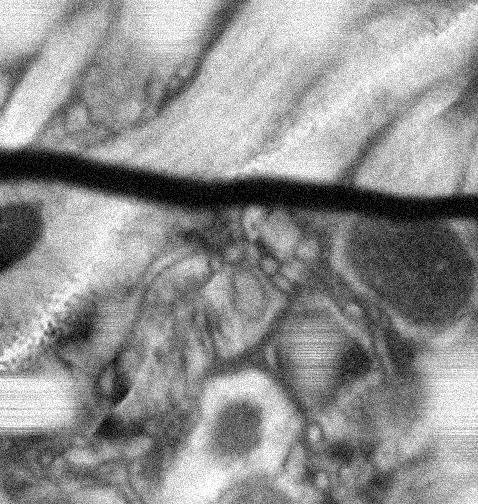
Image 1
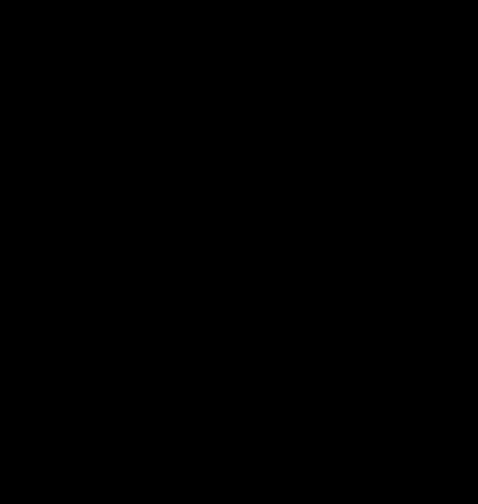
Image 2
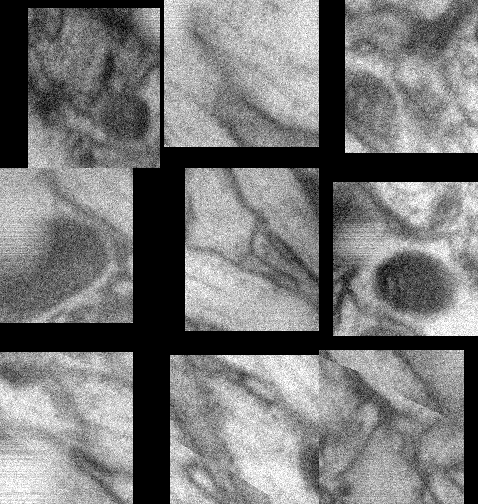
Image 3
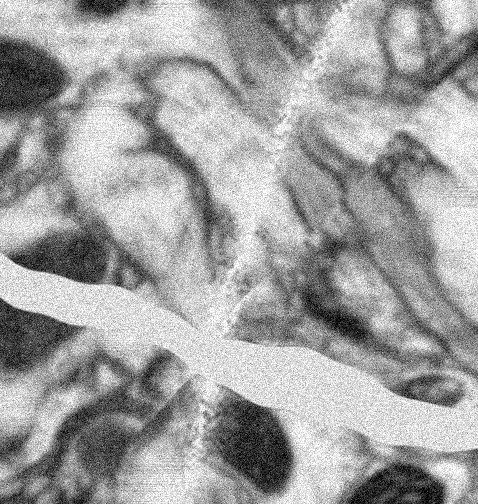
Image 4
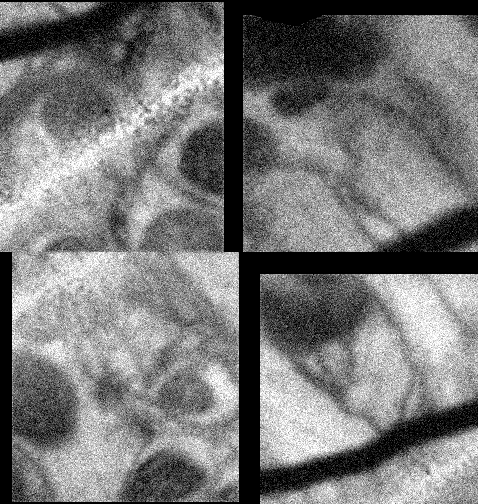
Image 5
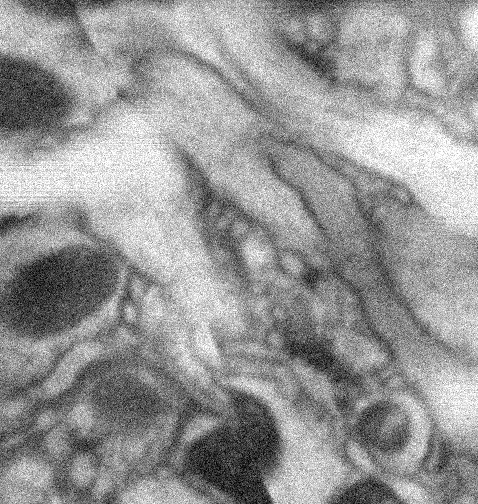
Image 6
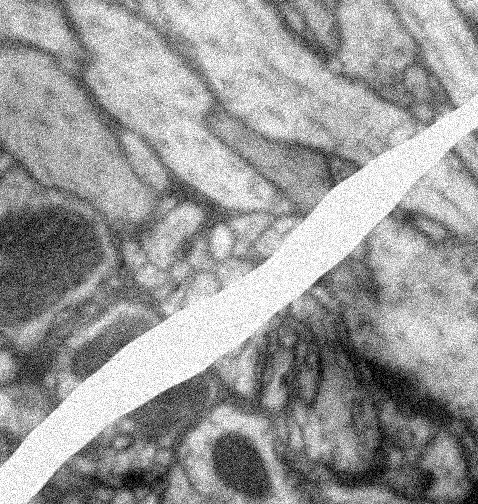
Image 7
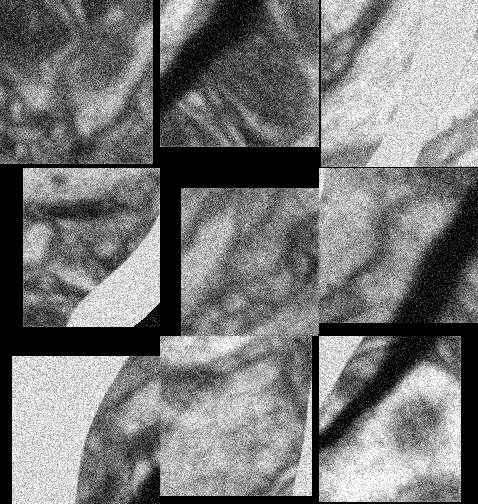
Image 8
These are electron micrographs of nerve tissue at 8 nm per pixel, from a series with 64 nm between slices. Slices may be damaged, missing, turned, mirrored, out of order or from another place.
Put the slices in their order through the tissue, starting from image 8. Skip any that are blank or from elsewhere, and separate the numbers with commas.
8, 1, 7, 3, 5, 6, 4

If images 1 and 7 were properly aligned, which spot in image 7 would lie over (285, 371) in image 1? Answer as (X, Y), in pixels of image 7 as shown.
(197, 404)

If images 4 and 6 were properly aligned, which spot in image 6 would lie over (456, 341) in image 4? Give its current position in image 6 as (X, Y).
(403, 346)

